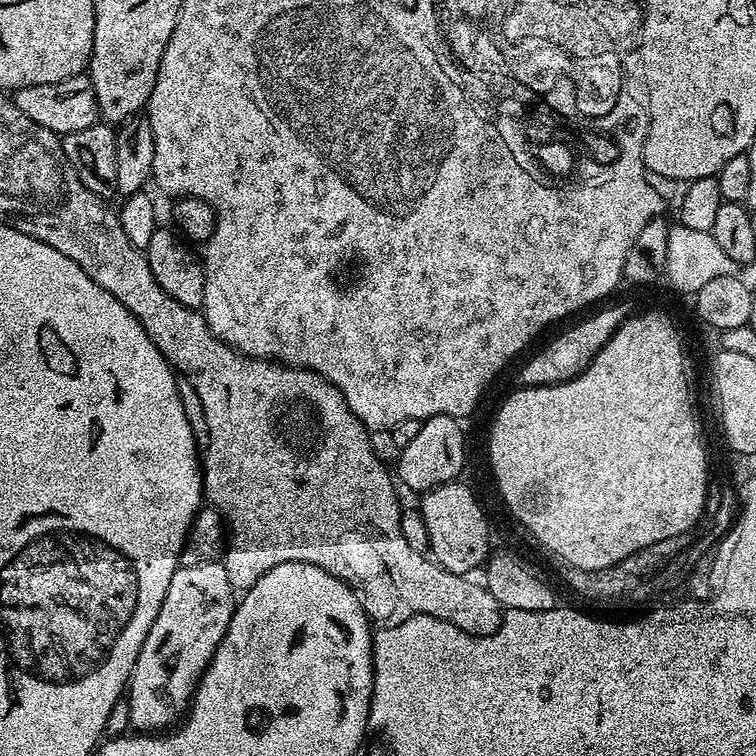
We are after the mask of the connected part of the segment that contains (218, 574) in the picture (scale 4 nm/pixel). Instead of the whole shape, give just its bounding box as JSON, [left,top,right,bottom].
[126,559,237,734]

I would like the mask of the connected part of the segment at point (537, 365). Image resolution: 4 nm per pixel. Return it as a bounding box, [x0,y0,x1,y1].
[519,302,634,387]

